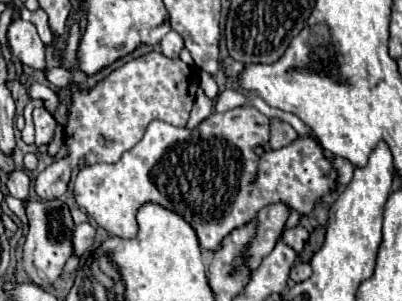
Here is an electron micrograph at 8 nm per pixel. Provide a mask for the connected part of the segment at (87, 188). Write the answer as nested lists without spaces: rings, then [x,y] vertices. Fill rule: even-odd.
[[[240,106],[240,108],[234,108],[234,110],[222,112],[222,114],[214,112],[214,114],[210,114],[204,122],[200,122],[196,128],[172,126],[172,124],[168,124],[168,122],[154,120],[154,122],[148,126],[144,138],[142,138],[132,150],[124,152],[124,156],[120,158],[120,162],[116,162],[116,164],[92,164],[92,166],[84,166],[84,168],[78,172],[78,178],[76,178],[76,182],[74,182],[76,202],[78,202],[78,206],[80,206],[92,220],[96,220],[108,234],[118,236],[118,238],[126,238],[126,240],[128,240],[128,238],[134,238],[134,236],[138,234],[138,224],[136,224],[136,212],[138,212],[138,208],[144,206],[144,204],[160,204],[160,206],[164,206],[164,208],[168,208],[168,210],[180,214],[180,216],[194,228],[196,238],[198,238],[198,242],[200,242],[200,248],[204,248],[204,250],[208,250],[208,252],[220,250],[220,248],[222,248],[222,240],[224,240],[232,230],[242,228],[242,226],[246,226],[250,220],[254,220],[256,214],[258,214],[264,206],[282,202],[290,212],[298,212],[300,218],[304,218],[304,216],[308,216],[308,214],[314,210],[316,202],[318,202],[322,196],[326,196],[328,192],[332,192],[332,190],[336,188],[338,174],[336,174],[334,162],[332,162],[332,158],[326,156],[326,152],[324,152],[320,140],[318,140],[314,134],[298,136],[298,138],[296,138],[294,142],[290,142],[286,148],[270,150],[270,148],[268,148],[268,122],[270,122],[270,120],[268,120],[264,114],[260,114],[254,106]],[[256,148],[262,148],[262,154],[256,154]]]

